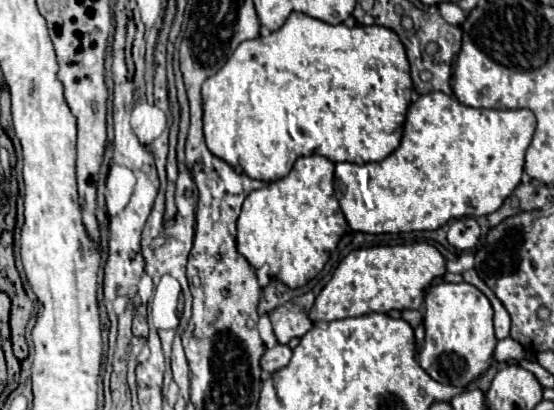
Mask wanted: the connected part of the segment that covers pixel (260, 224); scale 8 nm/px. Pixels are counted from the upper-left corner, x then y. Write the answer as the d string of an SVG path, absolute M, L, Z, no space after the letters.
M312 154L298 158L286 178L246 196L236 222L236 250L254 270L268 266L270 278L294 290L324 268L346 230L346 218L334 196L332 180L334 162Z

